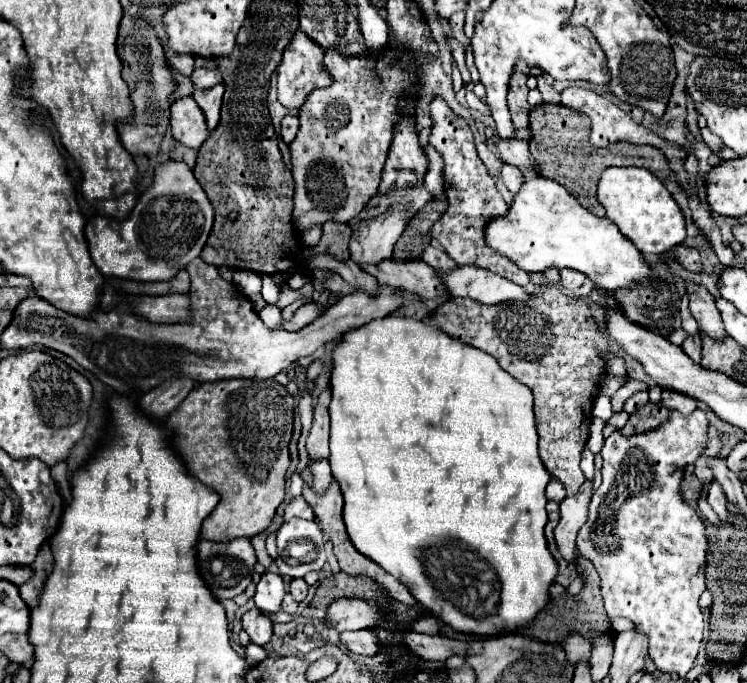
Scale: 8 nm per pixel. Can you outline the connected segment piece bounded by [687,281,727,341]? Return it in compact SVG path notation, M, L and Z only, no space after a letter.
M687 281L687 293L689 293L689 309L699 323L699 333L709 335L713 341L723 341L727 337L723 319L719 309L715 307L713 295L697 283Z

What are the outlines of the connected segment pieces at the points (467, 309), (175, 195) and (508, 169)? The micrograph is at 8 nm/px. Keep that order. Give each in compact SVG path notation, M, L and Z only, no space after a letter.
M537 287L529 303L507 301L503 305L485 305L453 297L439 305L433 317L425 317L423 321L465 345L493 355L509 375L533 391L541 461L551 477L563 483L567 495L575 495L585 481L579 461L589 439L597 383L605 373L599 349L611 349L607 339L595 331L597 327L587 303L559 289Z
M171 159L155 169L153 185L139 197L129 219L115 221L95 217L87 223L85 233L91 259L103 275L133 281L169 281L189 261L199 257L213 227L213 205L193 171L181 161Z
M503 165L501 179L503 179L503 183L507 185L507 189L509 189L513 195L519 193L519 189L521 189L521 185L523 185L523 181L525 181L521 169L519 169L519 167L513 167L513 165Z

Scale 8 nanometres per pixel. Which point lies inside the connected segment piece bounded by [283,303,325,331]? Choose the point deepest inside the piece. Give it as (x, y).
(306, 313)

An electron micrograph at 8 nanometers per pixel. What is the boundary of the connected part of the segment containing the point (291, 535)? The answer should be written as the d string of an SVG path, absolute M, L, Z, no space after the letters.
M305 519L283 523L277 533L277 553L279 557L275 563L279 575L305 577L311 571L321 571L327 561L321 527L315 521Z

